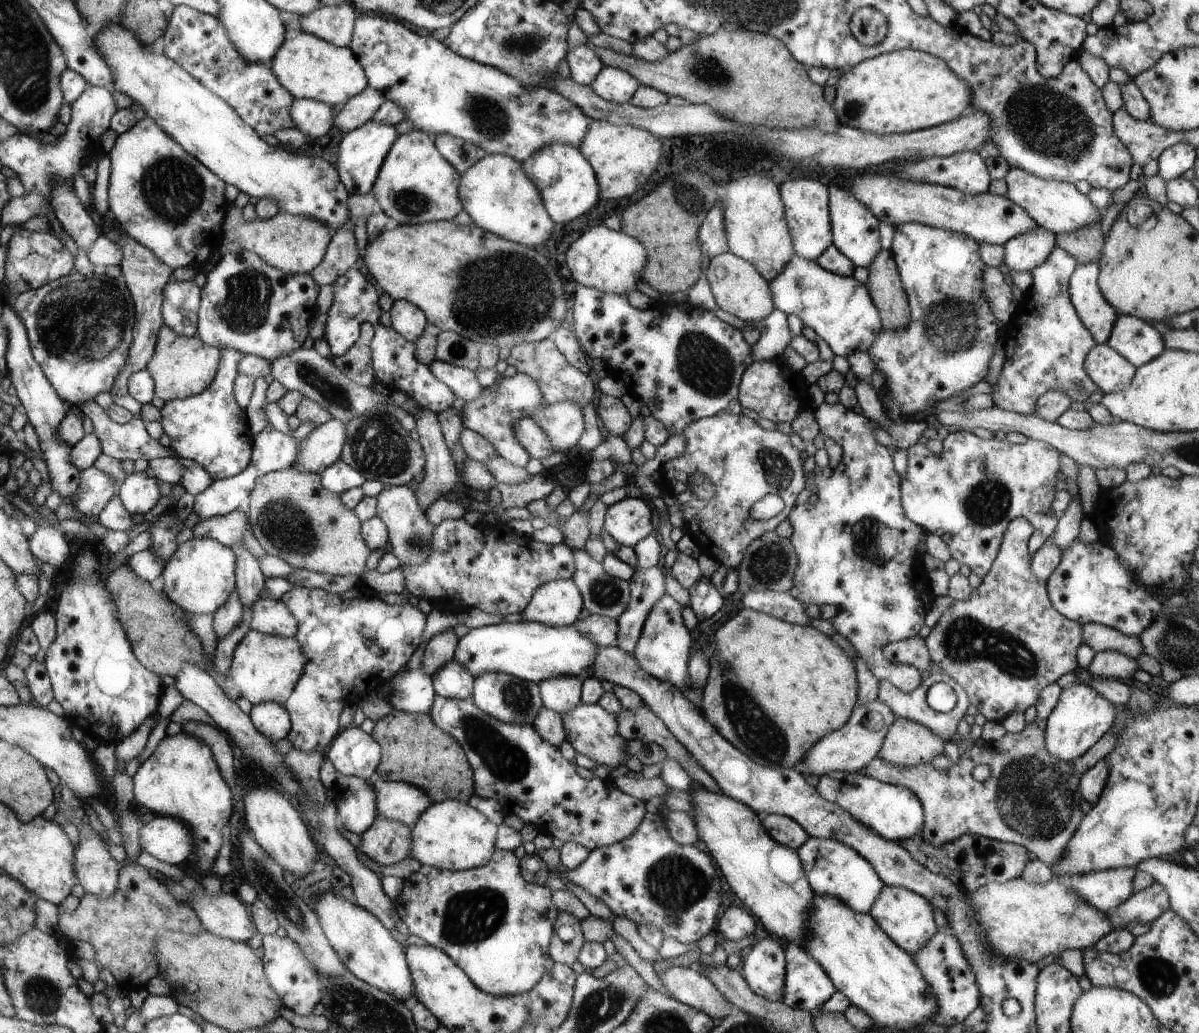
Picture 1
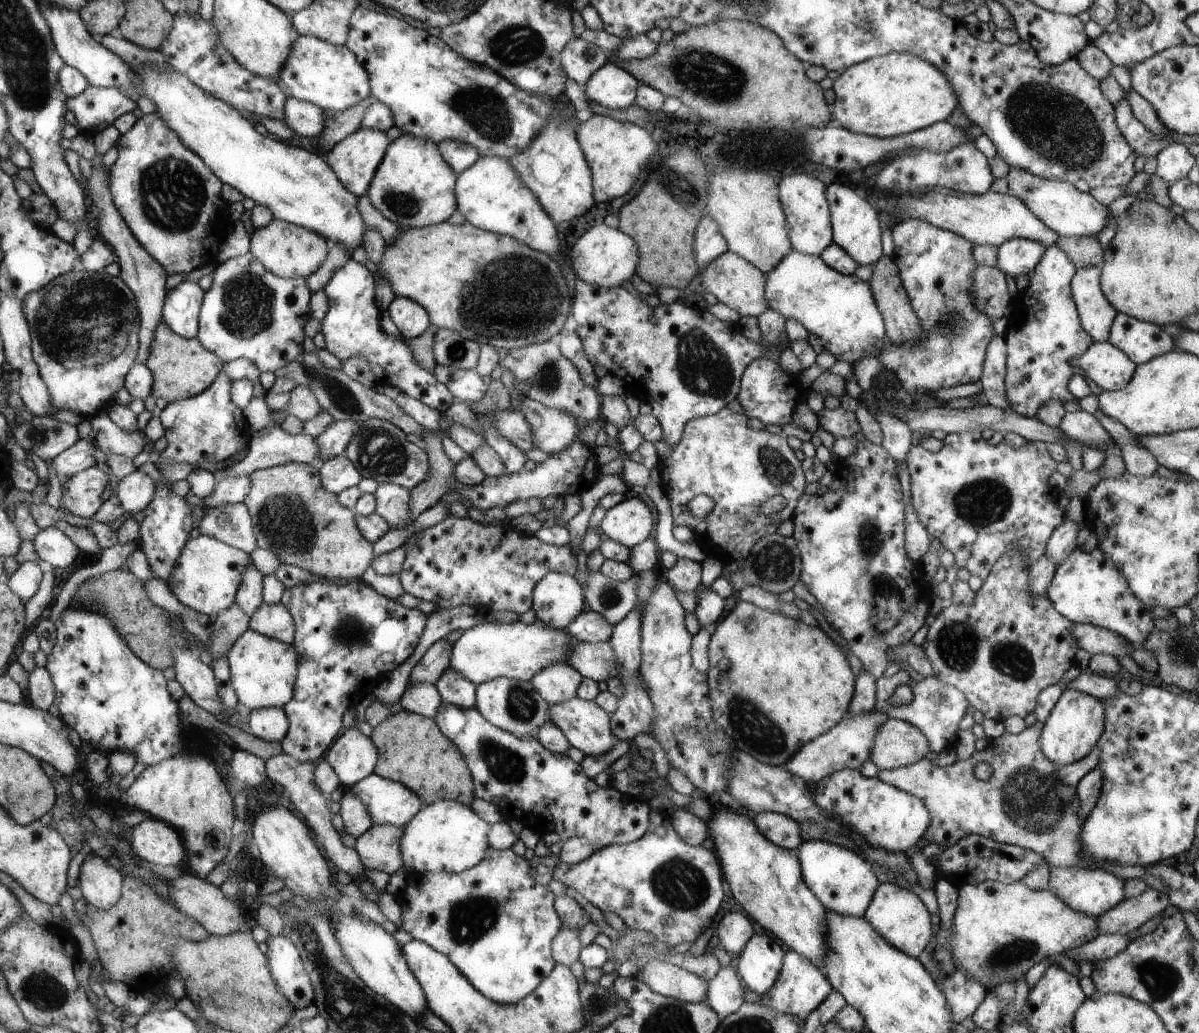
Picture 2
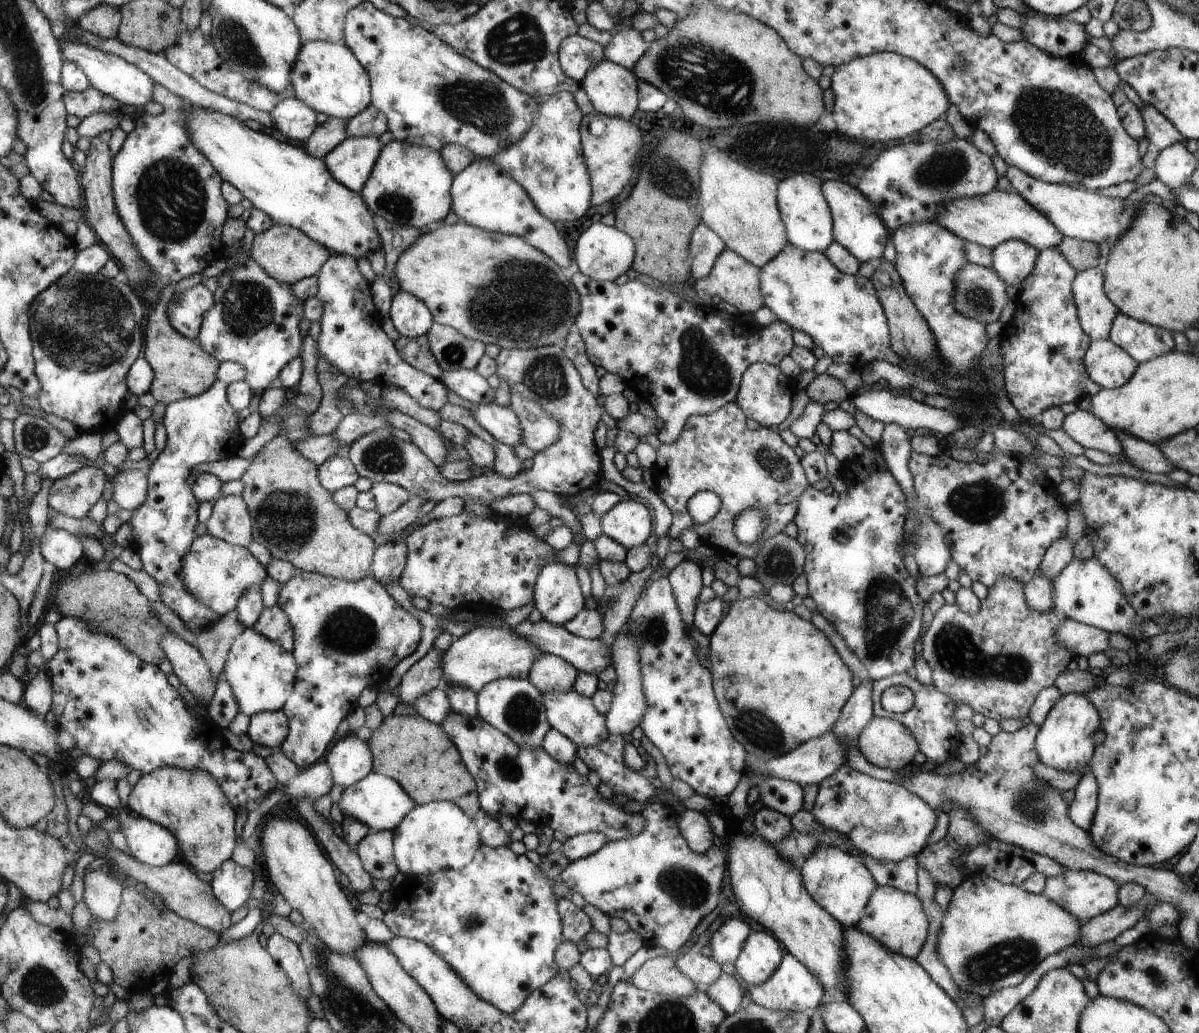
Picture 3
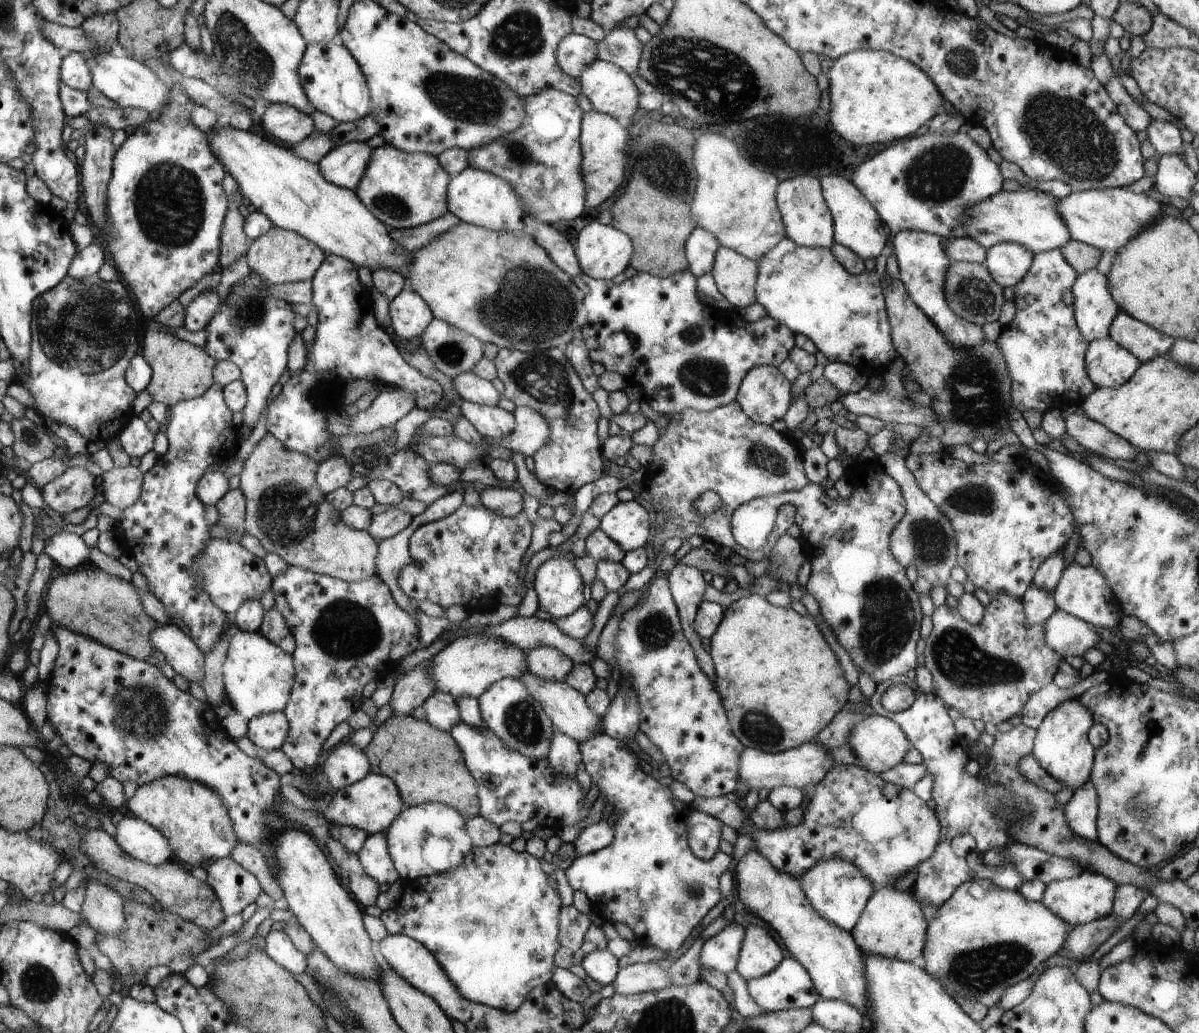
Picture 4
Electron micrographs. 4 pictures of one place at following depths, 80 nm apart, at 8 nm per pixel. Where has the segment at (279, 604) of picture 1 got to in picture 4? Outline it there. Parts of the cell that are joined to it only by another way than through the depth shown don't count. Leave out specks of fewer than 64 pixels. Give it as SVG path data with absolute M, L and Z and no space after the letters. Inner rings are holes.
M276 608L265 611L258 632L269 638L278 648L292 654L296 650L296 637L282 613Z

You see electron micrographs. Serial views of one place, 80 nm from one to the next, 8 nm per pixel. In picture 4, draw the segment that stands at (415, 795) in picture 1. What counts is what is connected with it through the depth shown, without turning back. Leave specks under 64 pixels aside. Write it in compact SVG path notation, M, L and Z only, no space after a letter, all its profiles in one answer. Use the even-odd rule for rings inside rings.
M370 772L364 779L348 787L338 789L331 793L332 801L324 812L319 810L323 816L337 828L342 825L361 828L369 835L385 833L386 829L397 820L398 815L407 807L405 799L396 782L389 776L377 775Z

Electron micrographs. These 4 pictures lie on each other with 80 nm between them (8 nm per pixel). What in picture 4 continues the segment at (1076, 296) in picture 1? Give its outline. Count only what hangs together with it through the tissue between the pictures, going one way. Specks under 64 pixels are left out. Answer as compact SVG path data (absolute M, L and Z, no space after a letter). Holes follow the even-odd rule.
M1093 268L1078 275L1072 285L1075 319L1086 340L1100 340L1109 336L1114 317L1121 311L1108 288L1107 276Z

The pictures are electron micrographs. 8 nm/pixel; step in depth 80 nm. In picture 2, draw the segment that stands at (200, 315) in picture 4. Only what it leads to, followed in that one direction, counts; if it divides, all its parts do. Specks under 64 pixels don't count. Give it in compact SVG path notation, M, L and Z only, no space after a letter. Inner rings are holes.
M182 282L167 292L161 313L162 320L178 336L186 339L197 338L199 316L206 295L207 292L196 282Z

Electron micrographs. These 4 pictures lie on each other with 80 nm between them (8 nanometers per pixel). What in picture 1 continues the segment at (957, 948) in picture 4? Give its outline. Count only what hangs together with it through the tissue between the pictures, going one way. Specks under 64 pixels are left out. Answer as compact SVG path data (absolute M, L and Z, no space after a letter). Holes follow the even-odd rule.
M1021 876L1003 883L991 882L975 891L968 891L977 923L986 931L995 955L1020 957L1036 963L1048 954L1065 950L1092 948L1113 928L1111 918L1099 908L1081 899L1060 878L1044 884L1030 884Z

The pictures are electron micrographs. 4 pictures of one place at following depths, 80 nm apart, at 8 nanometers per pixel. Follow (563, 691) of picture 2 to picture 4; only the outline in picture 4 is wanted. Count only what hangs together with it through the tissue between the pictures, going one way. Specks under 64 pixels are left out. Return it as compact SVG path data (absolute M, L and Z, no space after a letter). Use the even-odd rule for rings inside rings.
M538 647L526 651L528 656L527 670L545 681L565 683L574 664L570 657L552 647Z

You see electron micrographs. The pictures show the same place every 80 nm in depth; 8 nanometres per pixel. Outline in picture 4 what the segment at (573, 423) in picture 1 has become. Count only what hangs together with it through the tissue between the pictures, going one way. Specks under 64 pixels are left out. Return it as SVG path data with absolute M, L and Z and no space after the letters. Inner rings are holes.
M516 405L513 413L516 415L514 430L506 438L493 441L511 452L533 456L551 438L548 418L528 405Z

